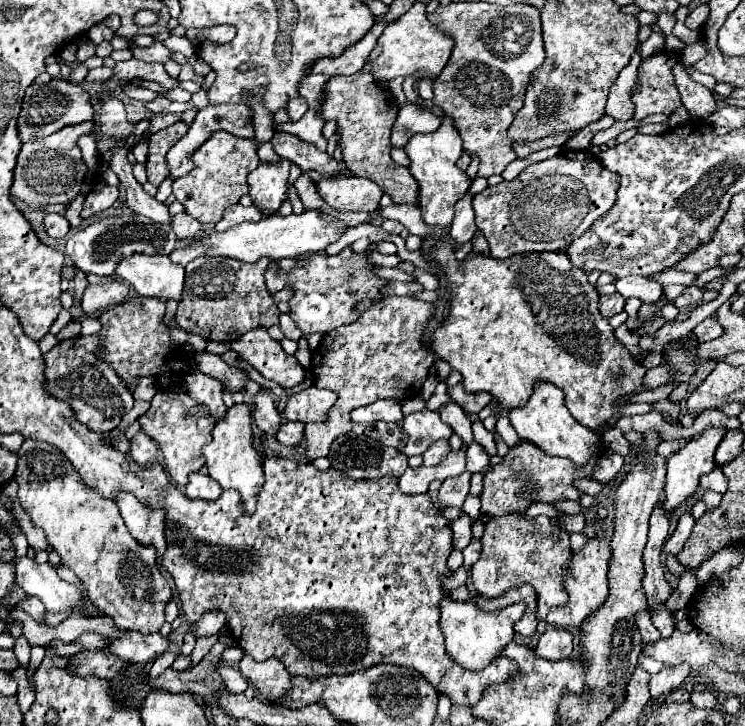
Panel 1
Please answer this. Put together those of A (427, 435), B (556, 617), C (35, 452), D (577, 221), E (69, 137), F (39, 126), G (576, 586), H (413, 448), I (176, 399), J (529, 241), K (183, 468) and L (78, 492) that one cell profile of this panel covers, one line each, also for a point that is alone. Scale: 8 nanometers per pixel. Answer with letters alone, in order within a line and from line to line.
A H
B G
C L
D J
E
F
I K

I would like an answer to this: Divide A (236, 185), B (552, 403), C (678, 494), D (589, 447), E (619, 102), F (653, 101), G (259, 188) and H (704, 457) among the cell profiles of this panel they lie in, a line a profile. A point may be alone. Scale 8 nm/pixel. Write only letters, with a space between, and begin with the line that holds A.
A
B D
C H
E
F
G

